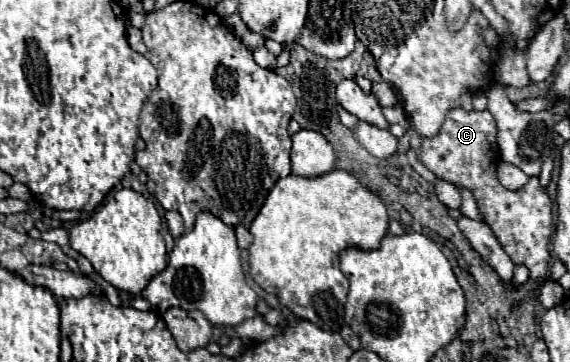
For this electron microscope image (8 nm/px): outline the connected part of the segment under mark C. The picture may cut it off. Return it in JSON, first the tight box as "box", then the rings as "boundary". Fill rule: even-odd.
{"box":[420,108,552,284],"boundary":[[[452,108],[438,134],[424,138],[420,146],[420,162],[430,168],[438,178],[464,186],[472,190],[484,222],[492,228],[496,238],[502,242],[504,250],[514,264],[524,264],[530,270],[530,278],[538,284],[546,280],[548,270],[548,244],[552,234],[552,200],[548,192],[540,186],[538,178],[530,178],[526,186],[518,190],[508,190],[498,182],[496,176],[496,124],[490,112]]]}

